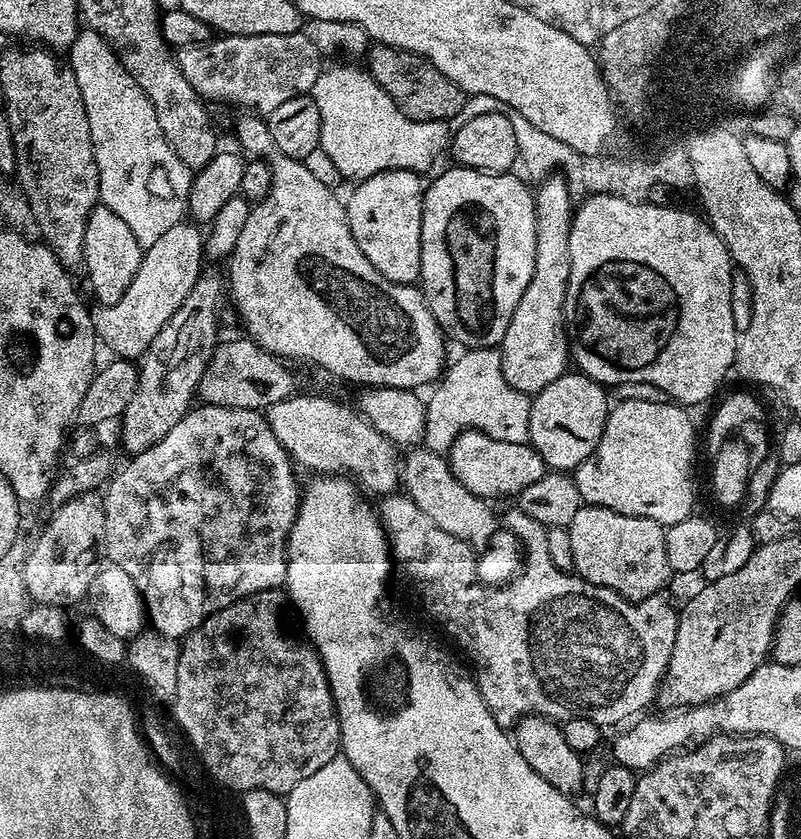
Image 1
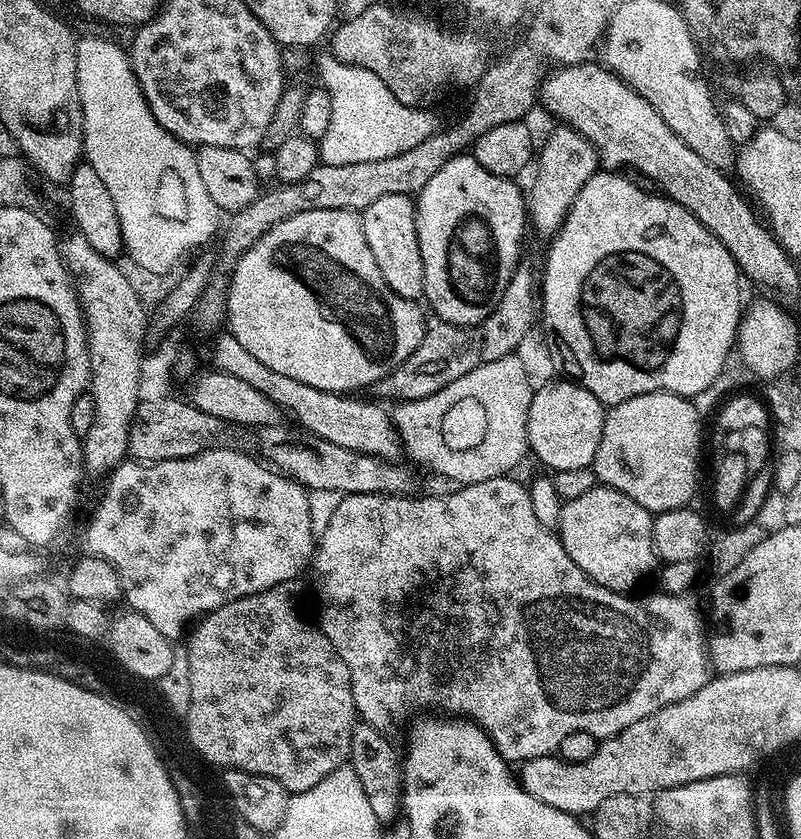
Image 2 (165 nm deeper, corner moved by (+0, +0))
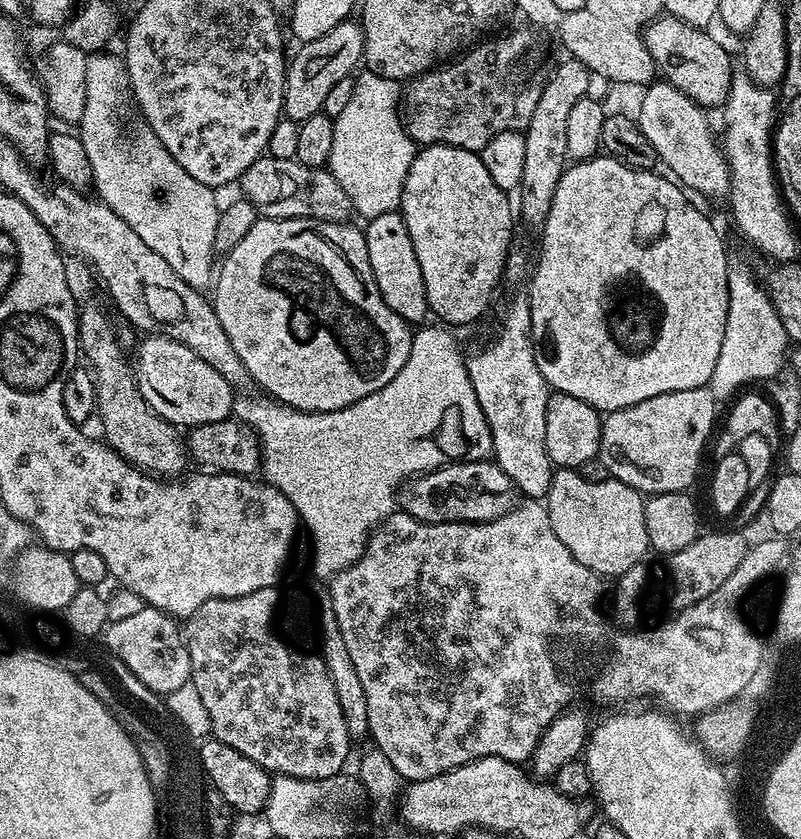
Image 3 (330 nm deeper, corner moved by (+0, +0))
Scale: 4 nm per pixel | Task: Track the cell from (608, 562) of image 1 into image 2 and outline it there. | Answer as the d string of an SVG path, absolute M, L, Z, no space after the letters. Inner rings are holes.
M597 486L586 490L586 494L580 495L573 500L565 500L561 506L561 518L558 527L558 535L566 554L570 554L570 562L578 566L598 586L606 586L615 592L631 593L632 588L643 576L648 576L658 564L658 557L652 545L652 522L653 513L648 512L634 498L626 498L613 488Z

